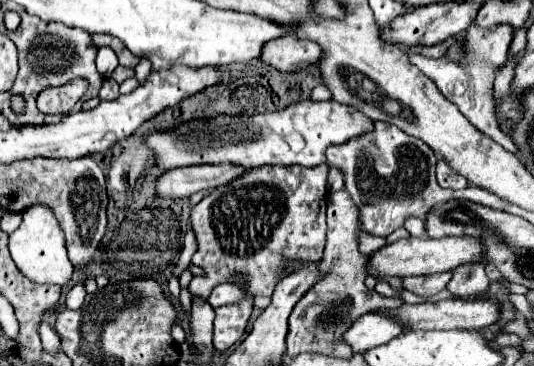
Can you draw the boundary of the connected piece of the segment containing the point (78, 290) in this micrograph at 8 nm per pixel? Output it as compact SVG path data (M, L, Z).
M84 283L74 285L74 287L68 291L68 295L66 295L66 307L68 307L68 309L78 309L78 307L84 303L84 297L86 297Z

